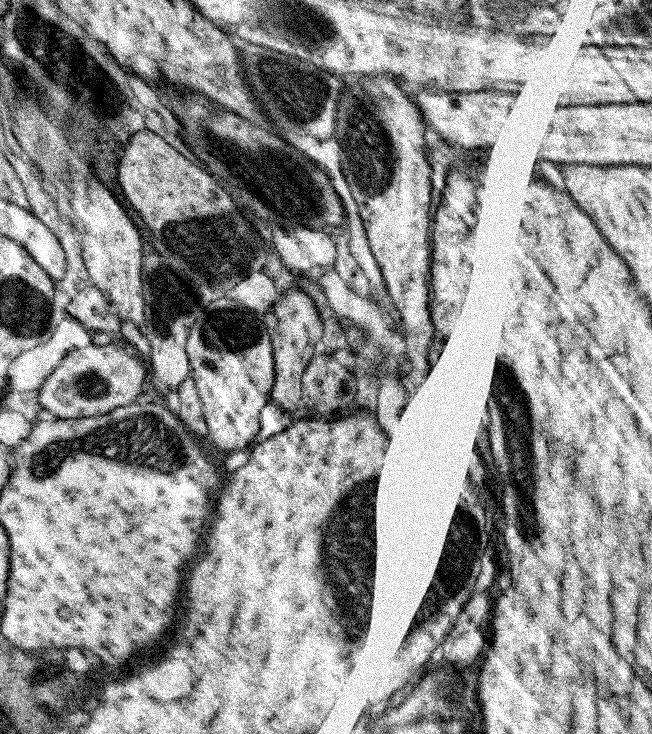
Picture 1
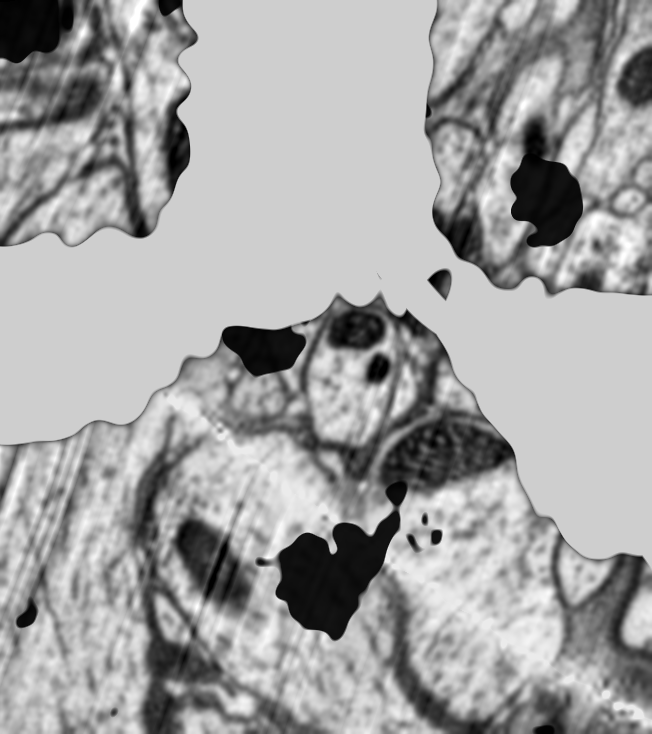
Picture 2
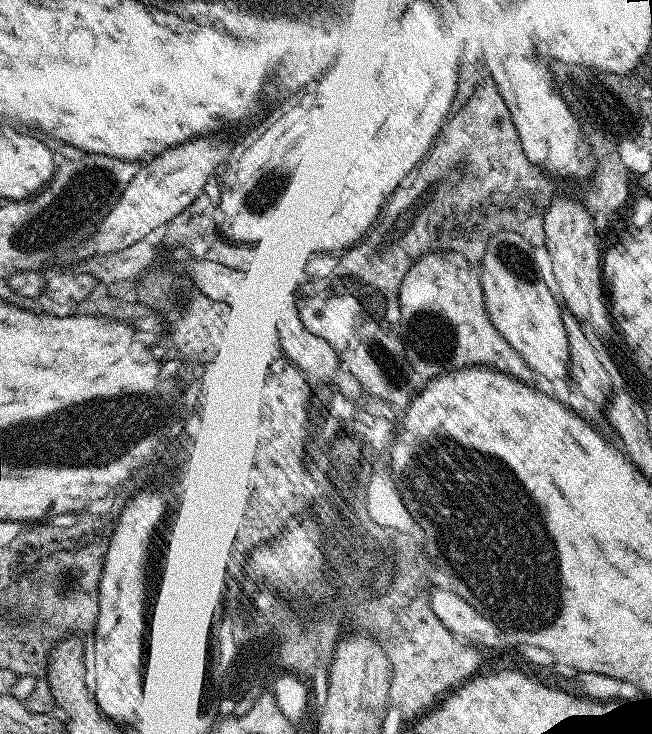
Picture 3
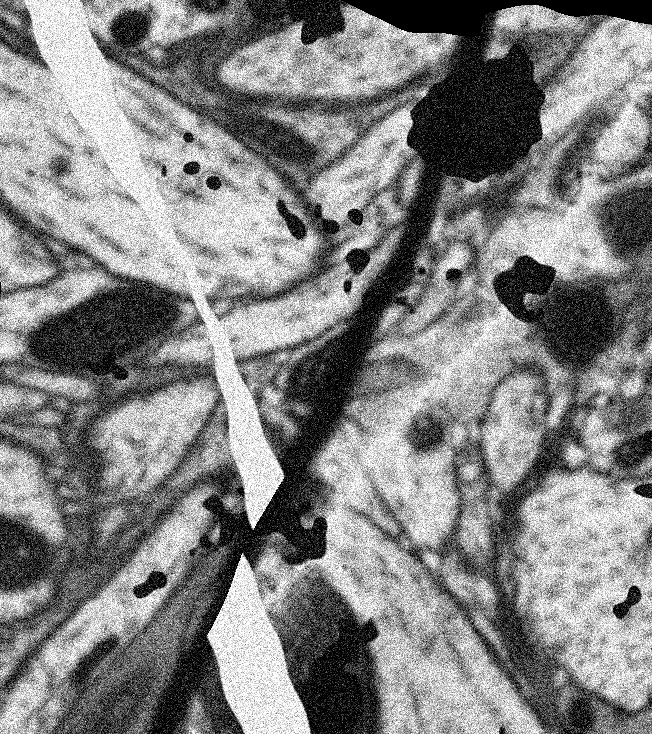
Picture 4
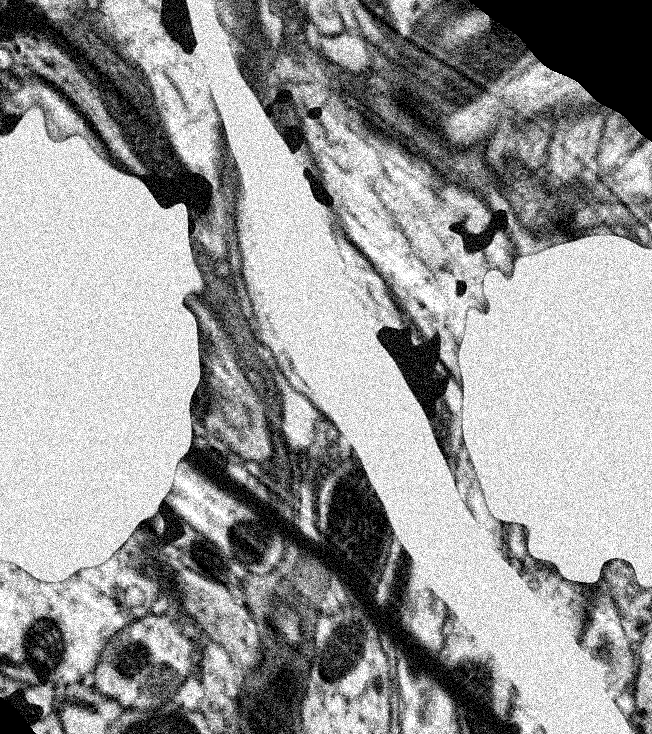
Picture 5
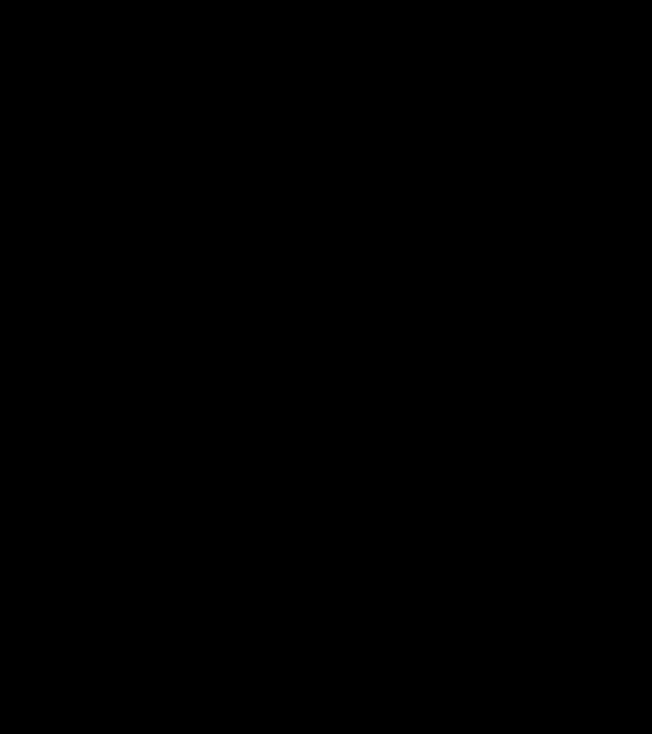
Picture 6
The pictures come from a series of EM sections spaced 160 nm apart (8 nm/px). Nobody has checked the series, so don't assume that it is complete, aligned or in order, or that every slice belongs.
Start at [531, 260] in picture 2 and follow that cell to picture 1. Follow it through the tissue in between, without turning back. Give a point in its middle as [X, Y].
[10, 220]

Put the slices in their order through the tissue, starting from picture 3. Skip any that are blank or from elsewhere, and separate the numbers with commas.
3, 4, 5, 1, 2

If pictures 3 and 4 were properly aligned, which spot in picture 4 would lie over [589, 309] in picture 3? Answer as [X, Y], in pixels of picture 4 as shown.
[506, 532]

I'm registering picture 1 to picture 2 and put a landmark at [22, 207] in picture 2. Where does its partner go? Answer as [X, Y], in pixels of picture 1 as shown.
[575, 171]

